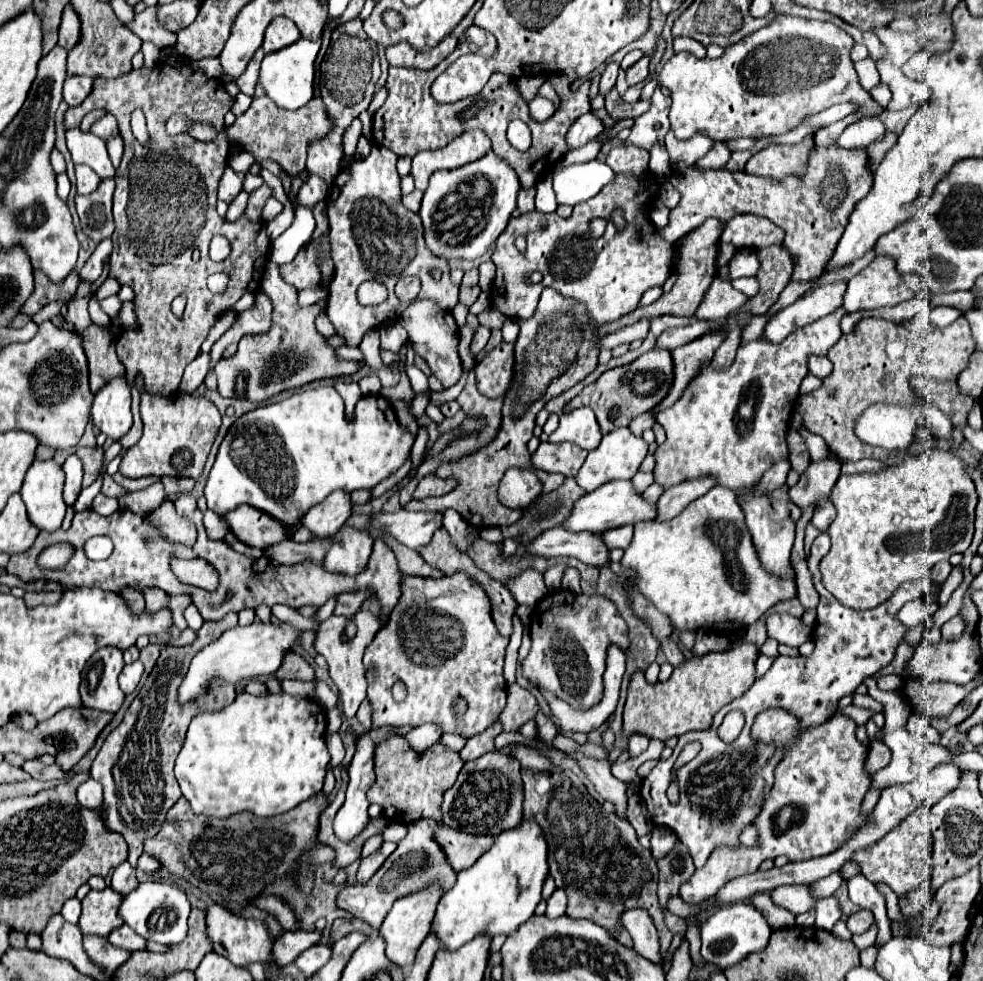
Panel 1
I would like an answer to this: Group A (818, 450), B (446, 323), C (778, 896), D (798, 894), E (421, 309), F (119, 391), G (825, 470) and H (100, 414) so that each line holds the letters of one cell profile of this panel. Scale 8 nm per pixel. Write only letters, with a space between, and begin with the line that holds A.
A
B E
C D
F H
G

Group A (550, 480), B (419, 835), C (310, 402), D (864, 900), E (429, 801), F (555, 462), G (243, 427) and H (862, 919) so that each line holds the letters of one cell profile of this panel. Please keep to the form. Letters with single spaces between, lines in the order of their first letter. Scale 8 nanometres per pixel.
A
B
C G
D
E
F
H

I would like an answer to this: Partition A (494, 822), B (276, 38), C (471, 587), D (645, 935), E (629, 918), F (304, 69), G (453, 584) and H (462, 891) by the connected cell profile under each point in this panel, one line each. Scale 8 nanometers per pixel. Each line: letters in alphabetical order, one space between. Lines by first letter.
A
B
C G
D E
F
H

